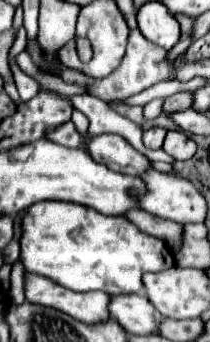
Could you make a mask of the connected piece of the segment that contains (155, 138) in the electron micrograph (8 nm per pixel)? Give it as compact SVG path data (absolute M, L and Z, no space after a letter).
M149 128L149 130L143 132L143 144L147 148L161 148L165 134L167 134L165 128Z

